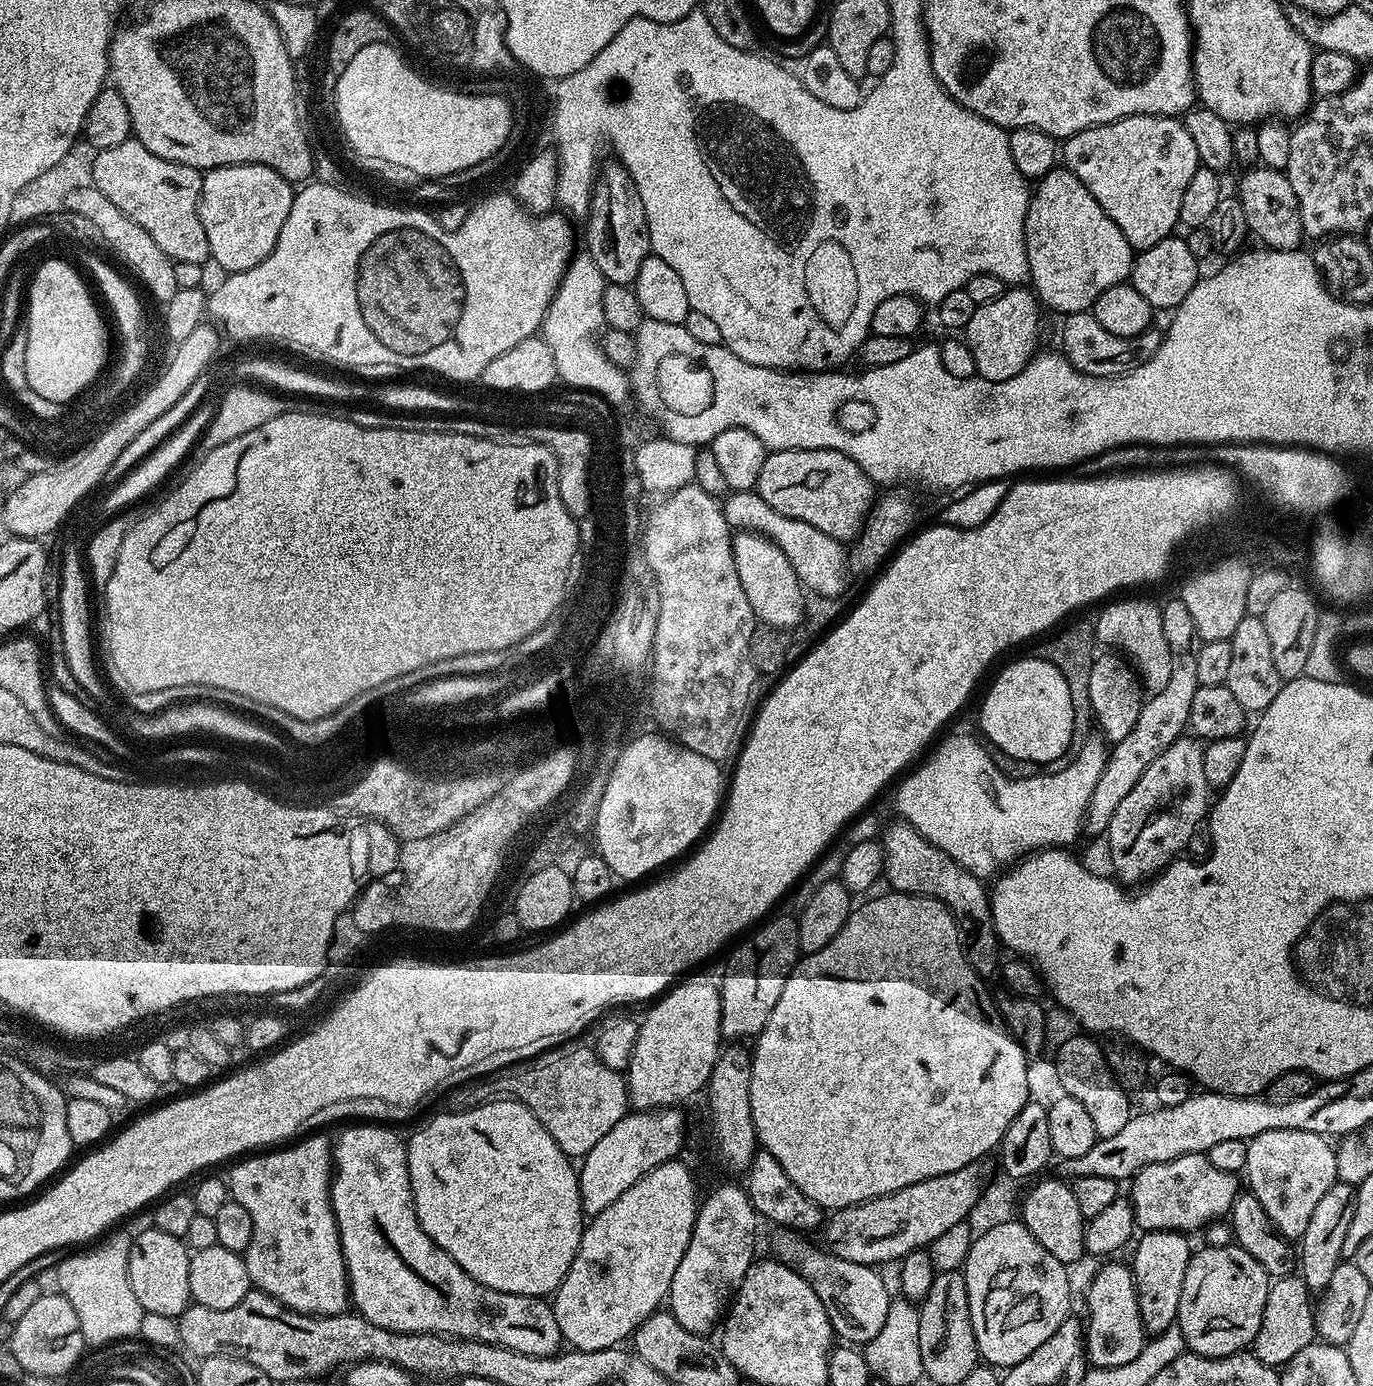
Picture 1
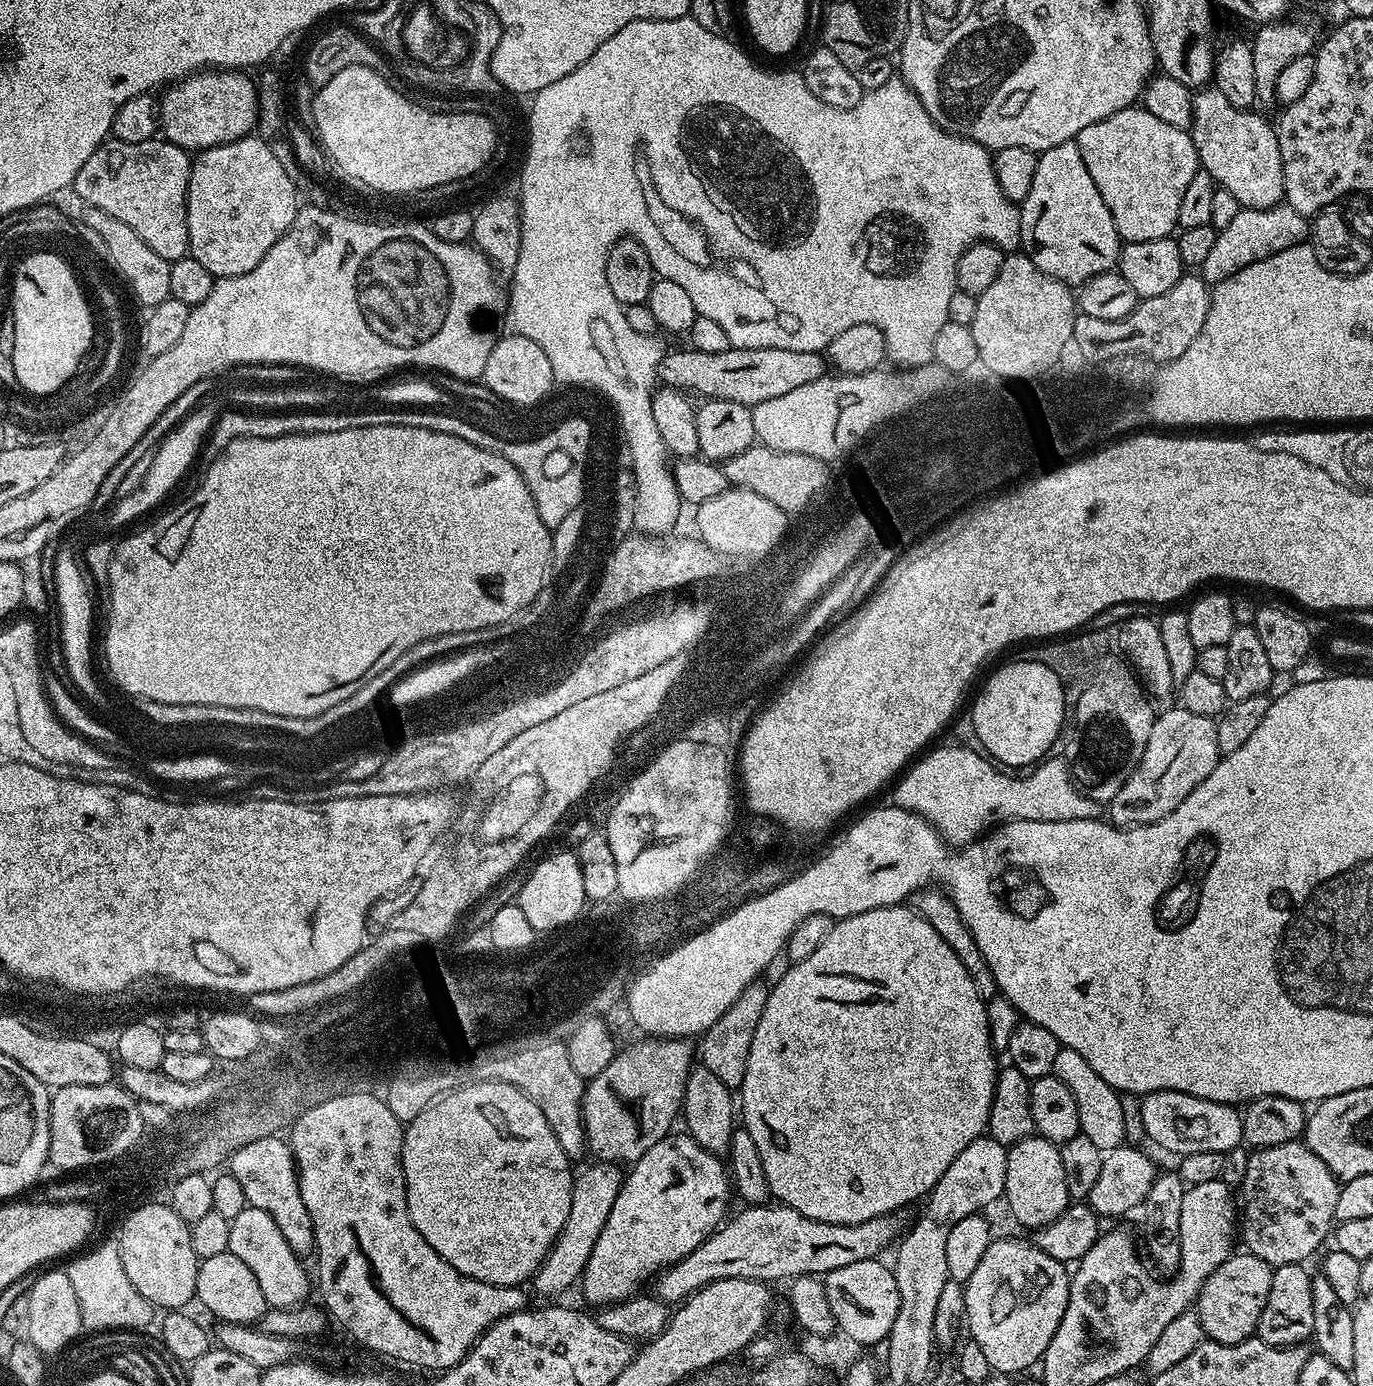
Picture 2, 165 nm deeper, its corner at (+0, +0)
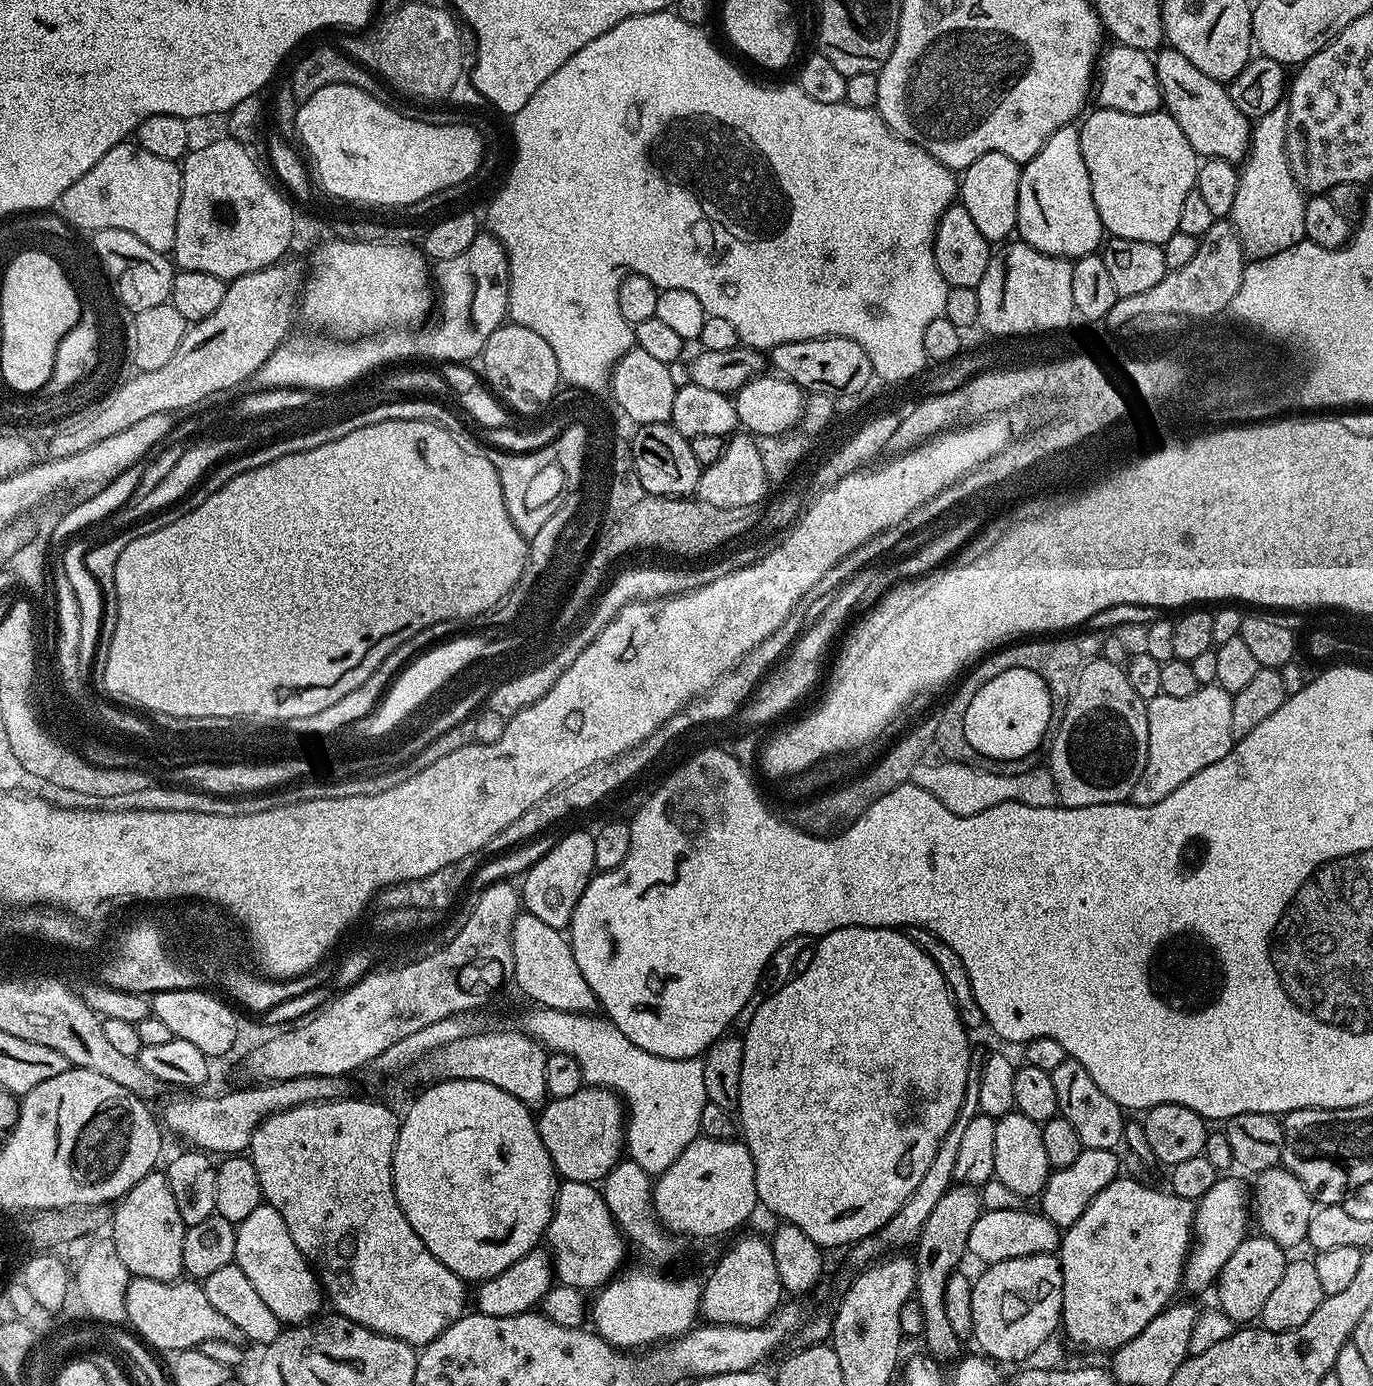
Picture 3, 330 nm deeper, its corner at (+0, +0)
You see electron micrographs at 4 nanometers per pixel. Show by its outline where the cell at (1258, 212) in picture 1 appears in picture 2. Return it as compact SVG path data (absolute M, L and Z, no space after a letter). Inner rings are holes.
M1204 86L1201 87L1192 98L1192 127L1190 129L1190 135L1192 137L1192 141L1194 142L1194 146L1196 147L1196 153L1200 155L1201 169L1209 172L1210 175L1212 175L1212 179L1216 181L1219 187L1230 190L1230 194L1234 194L1234 198L1238 198L1241 208L1272 208L1284 200L1282 150L1278 146L1278 138L1276 137L1273 121L1271 124L1266 117L1259 116L1259 114L1256 113L1256 110L1249 110L1247 108L1239 108L1238 106L1234 106L1234 102L1229 102L1226 98L1226 94L1222 94L1222 90L1218 90L1214 86Z

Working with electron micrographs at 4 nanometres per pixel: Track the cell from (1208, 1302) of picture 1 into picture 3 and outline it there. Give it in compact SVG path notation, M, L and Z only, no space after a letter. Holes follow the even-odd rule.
M1263 1234L1249 1235L1227 1259L1215 1280L1214 1291L1220 1299L1217 1300L1218 1307L1237 1325L1259 1321L1262 1306L1266 1306L1271 1292L1277 1288L1282 1279L1282 1270L1286 1270L1289 1259L1289 1253L1270 1237Z

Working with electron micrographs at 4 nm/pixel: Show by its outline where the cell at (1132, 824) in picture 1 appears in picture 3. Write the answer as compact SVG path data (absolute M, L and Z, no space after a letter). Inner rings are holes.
M1205 684L1190 698L1170 698L1163 694L1151 697L1148 705L1148 757L1146 766L1142 770L1142 778L1134 786L1130 797L1131 803L1149 808L1154 802L1162 802L1166 794L1174 794L1182 782L1190 782L1198 770L1206 770L1206 766L1214 766L1218 758L1226 758L1226 754L1232 749L1234 737L1230 718L1232 717L1233 693L1227 692L1219 684Z

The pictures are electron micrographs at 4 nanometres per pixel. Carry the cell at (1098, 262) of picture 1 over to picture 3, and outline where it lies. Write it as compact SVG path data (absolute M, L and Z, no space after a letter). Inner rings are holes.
M1075 123L1054 130L1054 134L1050 134L1042 150L1038 150L1038 154L1034 154L1034 158L1030 158L1027 164L1021 167L1016 232L1023 243L1051 256L1065 258L1091 256L1101 247L1106 233L1098 218L1098 206L1094 206L1094 194L1090 190L1090 174L1082 158L1080 130Z

